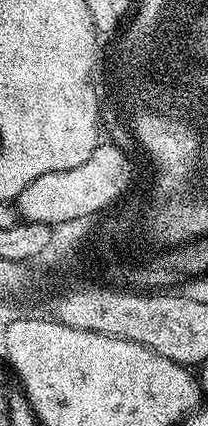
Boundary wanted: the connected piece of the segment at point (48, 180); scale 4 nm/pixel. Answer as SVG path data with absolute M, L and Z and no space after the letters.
M100 144L85 164L77 164L77 168L69 168L65 172L49 172L33 180L33 184L18 196L17 214L20 219L41 224L60 224L82 217L94 219L95 214L113 205L126 192L130 182L130 160L117 147Z

